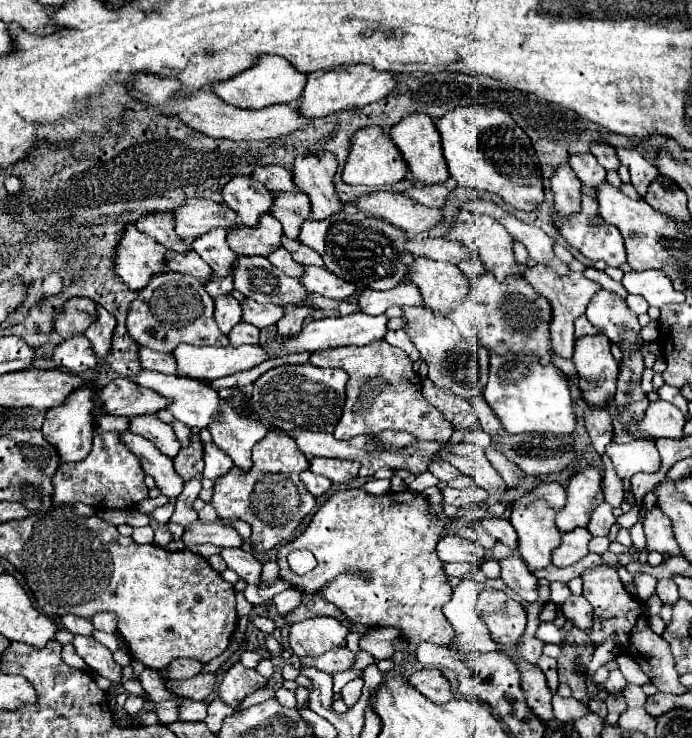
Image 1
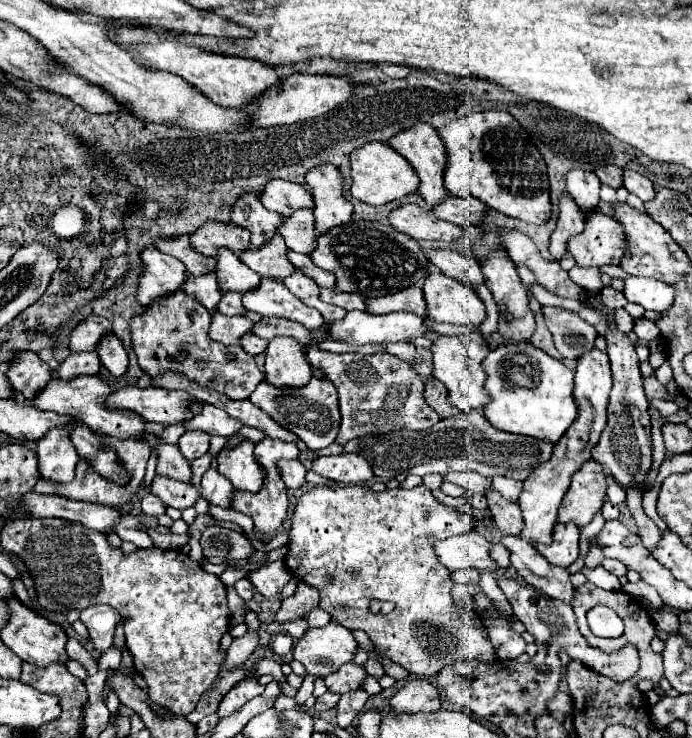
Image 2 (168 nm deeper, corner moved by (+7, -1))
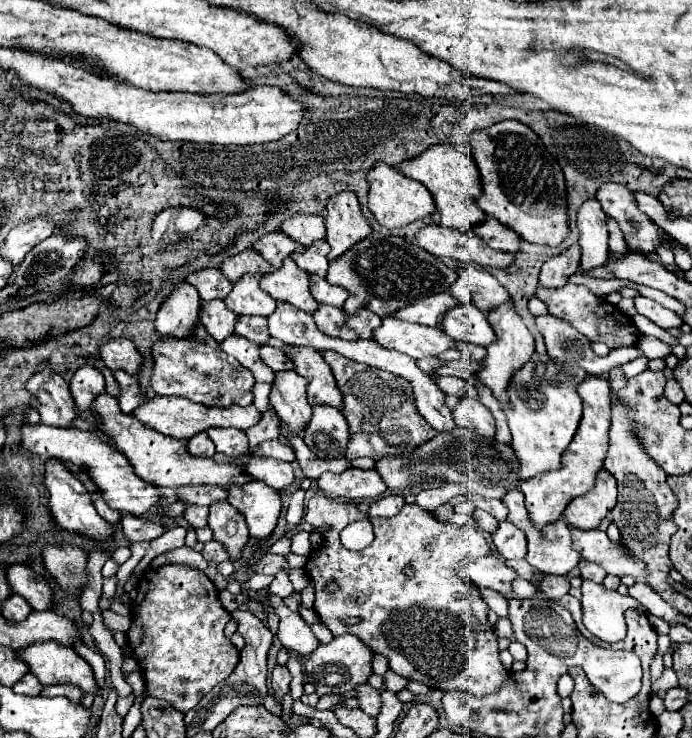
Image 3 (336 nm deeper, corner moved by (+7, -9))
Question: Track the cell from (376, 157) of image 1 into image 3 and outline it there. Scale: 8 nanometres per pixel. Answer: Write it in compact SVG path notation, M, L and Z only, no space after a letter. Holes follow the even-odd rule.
M377 163L369 171L367 179L369 179L369 185L371 185L371 189L369 189L369 209L383 227L389 227L389 229L403 227L403 225L409 225L417 219L425 219L425 217L429 217L437 211L433 195L419 181L407 179L403 173L399 173L397 169L391 169L385 163Z

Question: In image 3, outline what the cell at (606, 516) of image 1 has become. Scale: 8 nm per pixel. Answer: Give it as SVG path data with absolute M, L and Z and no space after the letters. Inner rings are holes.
M583 581L581 585L581 609L583 609L583 625L599 639L615 643L625 637L625 611L639 609L647 613L647 609L629 595L617 595L617 591L609 591L603 585L593 581Z

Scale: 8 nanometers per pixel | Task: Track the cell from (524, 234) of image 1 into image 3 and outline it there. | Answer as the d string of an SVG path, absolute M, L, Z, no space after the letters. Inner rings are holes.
M567 283L563 289L543 289L537 287L537 297L547 305L549 313L571 323L573 327L577 327L577 331L581 331L589 341L601 341L605 343L609 349L617 349L617 347L631 347L637 345L641 333L637 331L633 319L625 317L615 305L611 305L607 299L593 295L587 287L583 285L573 285Z

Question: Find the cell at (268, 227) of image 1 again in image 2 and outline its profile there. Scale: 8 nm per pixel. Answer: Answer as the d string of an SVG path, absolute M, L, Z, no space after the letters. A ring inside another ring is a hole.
M273 235L271 243L265 243L265 247L243 251L239 259L255 273L271 279L283 279L295 269L287 259L287 247L279 235Z

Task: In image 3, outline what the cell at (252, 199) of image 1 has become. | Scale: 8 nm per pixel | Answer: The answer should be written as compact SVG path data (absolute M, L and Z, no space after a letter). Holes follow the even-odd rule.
M281 231L271 233L271 235L263 235L255 245L255 251L259 251L263 255L263 259L267 263L271 263L275 269L279 269L283 265L283 259L293 255L295 251L305 251L303 245L295 243L293 239L289 239L287 235L283 235Z

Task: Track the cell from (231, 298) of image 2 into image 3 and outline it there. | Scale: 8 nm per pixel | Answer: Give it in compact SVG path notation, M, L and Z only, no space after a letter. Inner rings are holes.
M247 315L239 317L239 323L235 325L235 333L257 343L259 347L267 345L269 337L271 337L265 317L247 317Z

